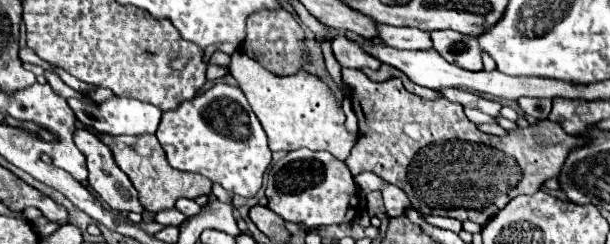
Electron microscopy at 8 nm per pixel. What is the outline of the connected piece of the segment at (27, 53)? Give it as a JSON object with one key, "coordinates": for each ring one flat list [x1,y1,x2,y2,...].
{"coordinates":[[22,47,20,49,20,59,24,61,24,63,34,63,34,65,40,65,40,67,44,67,46,71,54,71,52,67,50,67,50,63,46,63,46,61,42,61,30,47]]}

